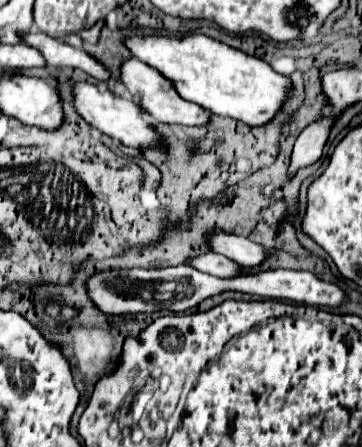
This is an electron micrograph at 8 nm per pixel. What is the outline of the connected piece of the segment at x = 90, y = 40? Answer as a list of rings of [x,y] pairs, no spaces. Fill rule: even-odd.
[[[98,22],[94,28],[90,28],[90,30],[82,30],[80,32],[80,36],[82,36],[82,40],[86,42],[86,44],[98,44],[98,40],[100,40],[100,30],[102,30],[102,26],[104,26],[104,22]]]

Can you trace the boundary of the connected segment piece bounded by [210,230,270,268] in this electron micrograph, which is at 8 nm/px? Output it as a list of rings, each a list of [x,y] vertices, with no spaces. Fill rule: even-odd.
[[[216,230],[210,236],[210,248],[212,248],[212,252],[232,258],[234,262],[238,262],[244,268],[260,266],[270,258],[268,250],[262,244],[256,244],[256,242],[236,236],[236,234],[226,234],[222,230]]]

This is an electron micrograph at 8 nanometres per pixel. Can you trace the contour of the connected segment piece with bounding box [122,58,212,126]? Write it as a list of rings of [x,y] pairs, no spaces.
[[[130,58],[124,62],[122,66],[122,82],[124,86],[136,94],[142,94],[140,106],[150,114],[150,118],[154,122],[164,122],[164,124],[182,124],[182,126],[206,126],[206,122],[210,122],[212,114],[208,114],[208,110],[204,110],[202,106],[196,106],[184,98],[180,98],[176,94],[176,88],[172,86],[172,82],[168,82],[168,78],[164,78],[164,74],[156,74],[156,70],[152,70],[152,66]]]

